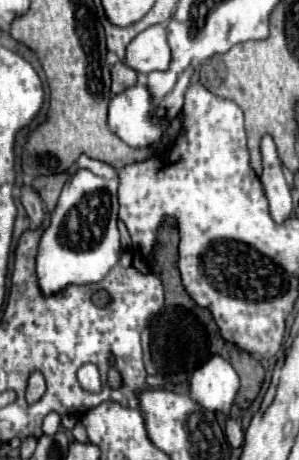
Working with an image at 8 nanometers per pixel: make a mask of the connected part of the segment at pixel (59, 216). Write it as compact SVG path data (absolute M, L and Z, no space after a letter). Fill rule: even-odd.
M81 155L77 171L63 185L59 203L51 215L51 225L41 237L37 255L37 277L45 295L57 293L67 285L99 283L117 265L121 255L117 231L117 169L105 161Z

